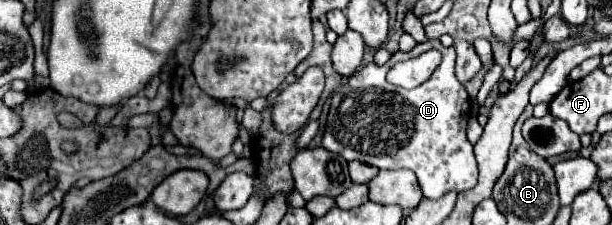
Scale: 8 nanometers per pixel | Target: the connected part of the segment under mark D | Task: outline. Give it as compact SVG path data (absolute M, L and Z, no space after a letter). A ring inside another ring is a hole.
M427 40L411 52L395 52L385 66L369 62L333 92L321 146L349 162L359 160L381 170L409 168L417 174L421 192L427 198L441 198L447 190L469 190L477 182L473 144L465 136L472 101L457 80L455 64L455 48L441 46L439 40ZM431 48L443 54L443 62L425 84L415 90L405 90L385 80L391 66L417 58Z

